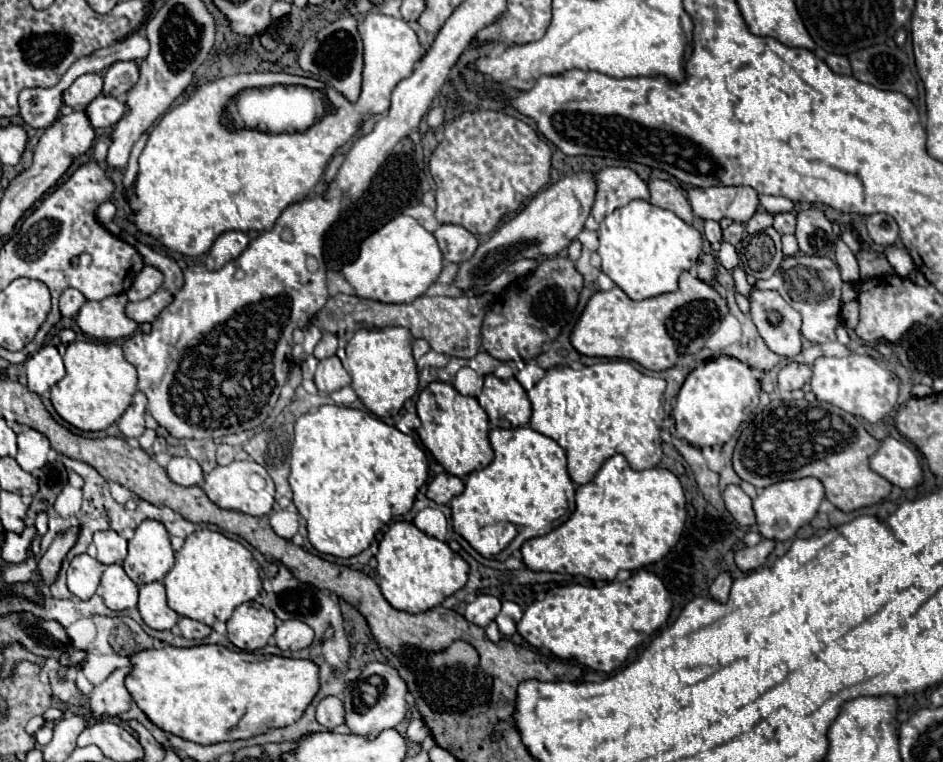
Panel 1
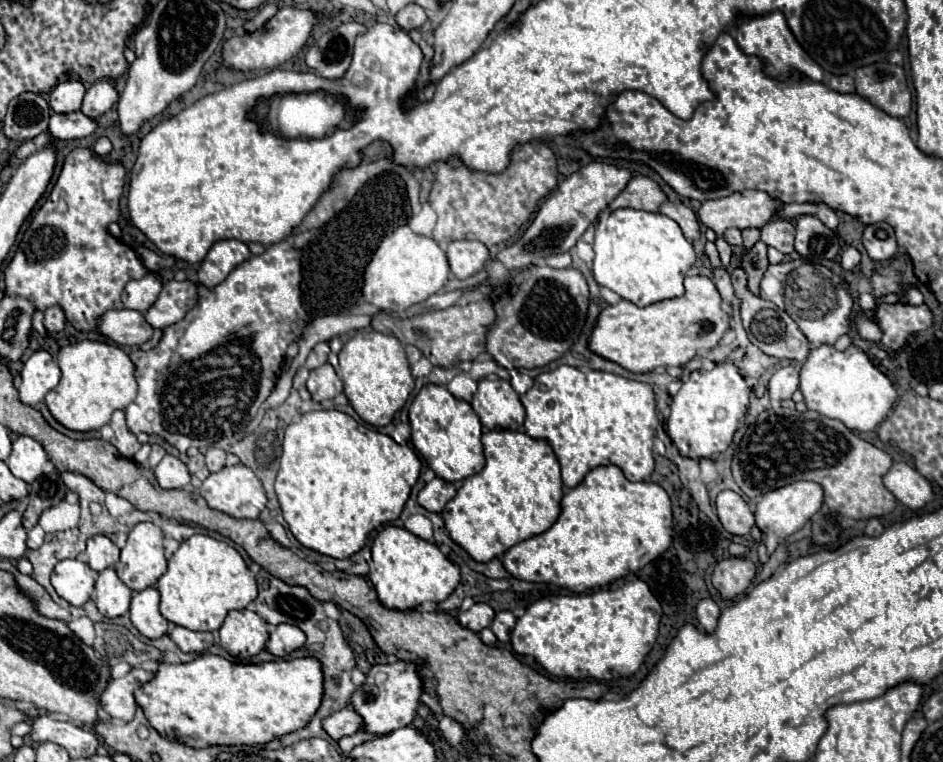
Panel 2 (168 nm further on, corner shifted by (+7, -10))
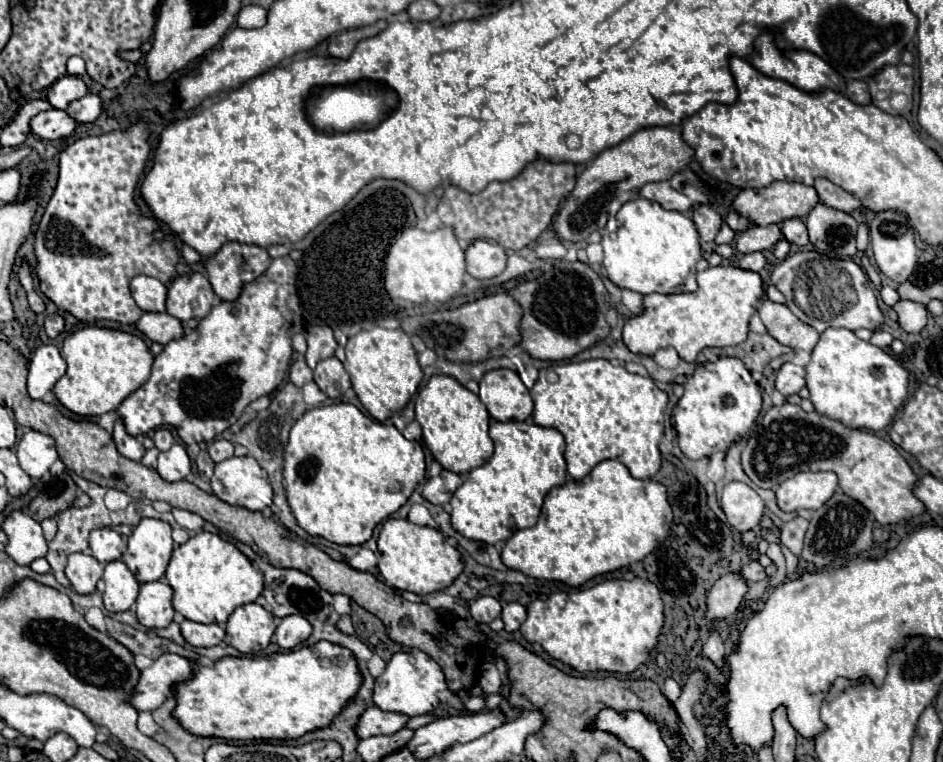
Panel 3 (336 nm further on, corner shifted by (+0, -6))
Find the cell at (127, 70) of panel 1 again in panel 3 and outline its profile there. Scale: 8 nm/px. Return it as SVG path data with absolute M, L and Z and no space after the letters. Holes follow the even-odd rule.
M87 94L81 100L75 100L73 104L69 104L67 114L77 120L79 124L87 124L87 122L95 122L97 116L101 114L101 100L95 94Z

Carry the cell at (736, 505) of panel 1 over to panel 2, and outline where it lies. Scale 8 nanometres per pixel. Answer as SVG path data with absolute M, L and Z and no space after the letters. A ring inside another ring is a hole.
M724 490L716 498L716 510L722 526L734 536L748 536L754 526L754 514L740 494Z

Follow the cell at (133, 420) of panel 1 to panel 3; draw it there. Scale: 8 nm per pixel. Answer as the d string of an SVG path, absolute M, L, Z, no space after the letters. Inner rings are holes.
M121 420L115 422L113 440L115 440L117 452L119 452L121 456L125 456L125 458L129 458L129 460L135 460L135 462L139 462L139 460L143 458L143 454L145 454L143 444L141 444L137 438L133 438L133 436L129 436L129 434L125 432Z

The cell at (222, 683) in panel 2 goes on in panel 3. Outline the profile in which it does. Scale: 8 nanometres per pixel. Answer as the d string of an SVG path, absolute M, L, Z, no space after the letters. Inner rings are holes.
M321 640L301 650L275 654L275 658L221 658L215 666L197 666L195 676L177 688L177 708L173 716L195 736L215 736L225 740L297 740L317 728L327 728L337 712L353 700L363 684L359 664L343 646Z

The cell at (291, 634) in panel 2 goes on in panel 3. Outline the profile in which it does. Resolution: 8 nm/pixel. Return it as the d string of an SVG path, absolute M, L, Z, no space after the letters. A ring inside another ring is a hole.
M291 614L291 616L285 616L281 620L281 624L277 626L275 630L275 642L285 648L285 650L291 650L299 644L303 644L313 632L313 626L299 614Z

